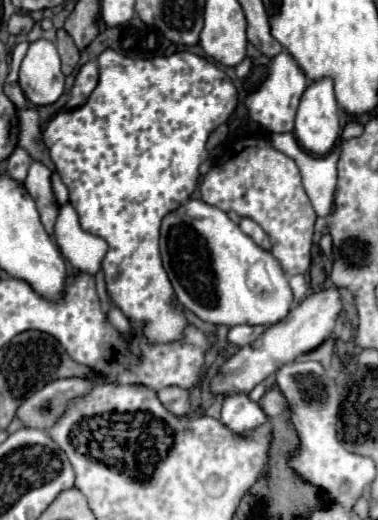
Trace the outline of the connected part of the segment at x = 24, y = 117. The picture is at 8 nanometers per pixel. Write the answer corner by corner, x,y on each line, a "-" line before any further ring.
18,108
20,118
20,134
18,134
18,146
24,148
32,160
46,164
50,170
54,170
54,164
50,160
46,144
40,140
40,124
38,124
38,112
34,108

